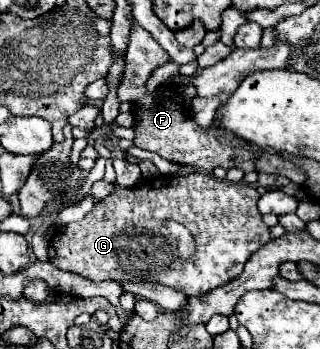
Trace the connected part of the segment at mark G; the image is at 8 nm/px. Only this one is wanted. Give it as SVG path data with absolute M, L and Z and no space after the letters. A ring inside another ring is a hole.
M193 173L193 175L157 175L153 179L143 181L139 187L123 189L117 185L113 195L105 201L97 203L89 215L79 223L69 223L57 229L57 235L49 241L49 261L63 271L77 273L89 281L155 281L161 285L169 285L185 295L201 295L217 285L225 285L233 281L237 273L243 271L243 265L249 261L259 247L271 241L269 227L261 221L261 213L257 209L259 193L253 185L247 183L231 183L219 181L211 173ZM163 221L179 221L185 225L195 239L195 253L191 259L183 261L175 243L171 241L167 227Z

